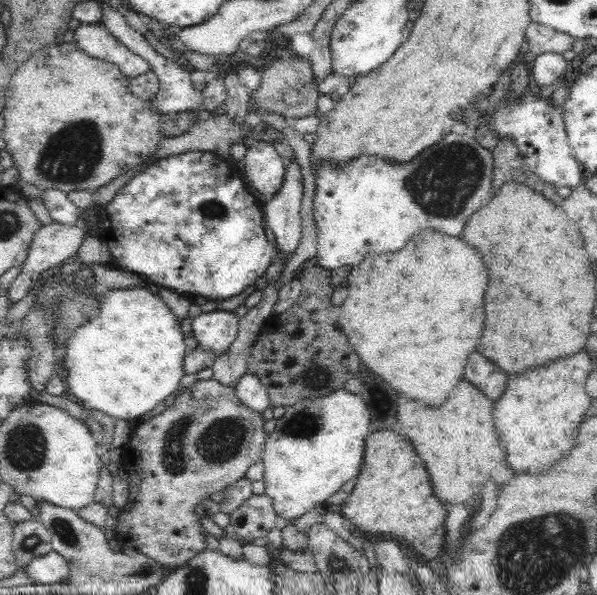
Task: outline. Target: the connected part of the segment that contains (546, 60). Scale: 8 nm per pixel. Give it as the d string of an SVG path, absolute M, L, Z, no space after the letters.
M544 53L534 57L530 64L532 84L536 89L552 86L558 82L566 70L566 61L561 54Z

